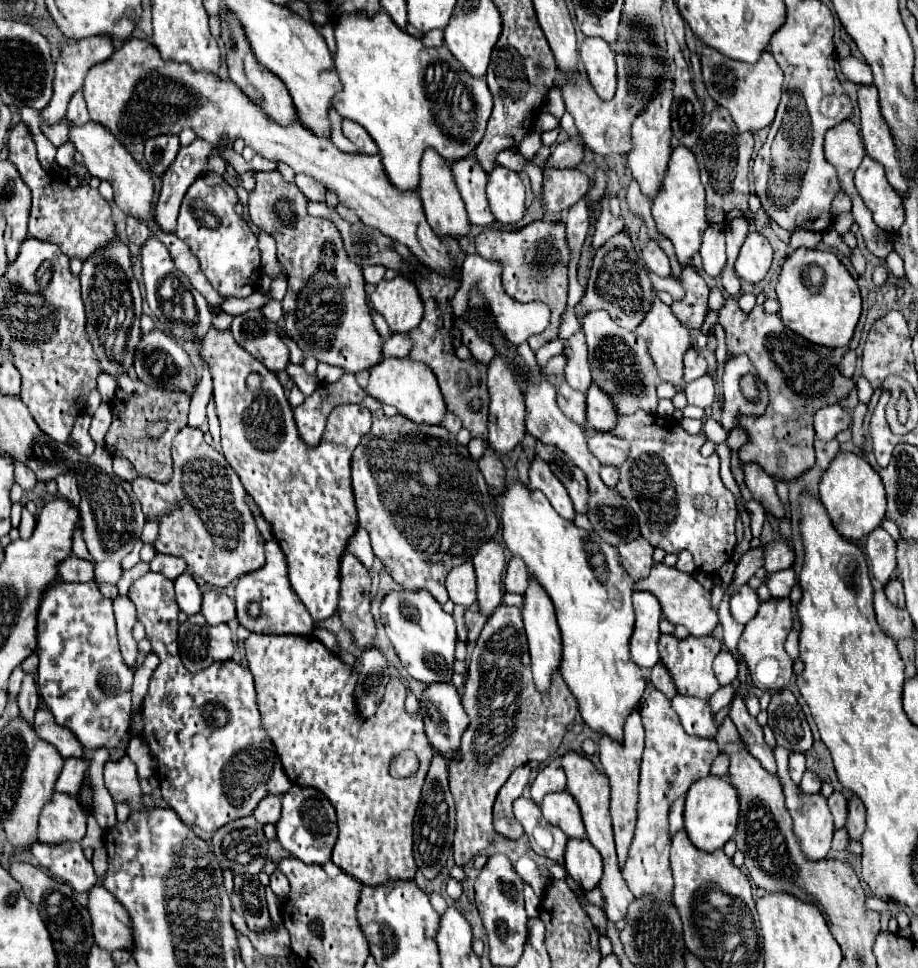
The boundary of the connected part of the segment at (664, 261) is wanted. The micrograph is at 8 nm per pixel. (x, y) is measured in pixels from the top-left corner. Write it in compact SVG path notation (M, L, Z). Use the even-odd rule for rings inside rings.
M648 240L646 246L642 248L642 260L648 264L648 268L652 272L656 272L658 276L666 278L672 274L672 266L670 266L670 258L666 256L666 252L658 246L658 242Z

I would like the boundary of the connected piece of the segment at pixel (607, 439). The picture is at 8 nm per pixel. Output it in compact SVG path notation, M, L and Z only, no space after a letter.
M590 434L588 448L606 466L622 466L630 454L630 446L610 434Z

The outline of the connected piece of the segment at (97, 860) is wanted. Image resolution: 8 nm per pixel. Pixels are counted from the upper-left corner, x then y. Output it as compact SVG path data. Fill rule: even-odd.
M100 846L94 850L94 856L92 856L92 864L94 864L94 870L98 874L98 882L102 880L104 872L106 872L106 866L108 866L108 854L106 854L106 848Z

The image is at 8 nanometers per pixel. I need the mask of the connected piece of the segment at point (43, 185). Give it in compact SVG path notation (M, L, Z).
M24 122L12 128L8 150L10 150L8 160L18 168L22 180L32 190L32 212L30 212L30 226L28 226L30 236L60 246L60 250L68 258L78 258L80 262L86 262L92 254L104 250L110 242L118 238L108 200L104 200L100 192L96 188L90 188L88 184L70 188L66 180L56 180L50 172L46 172L38 162L32 132Z

